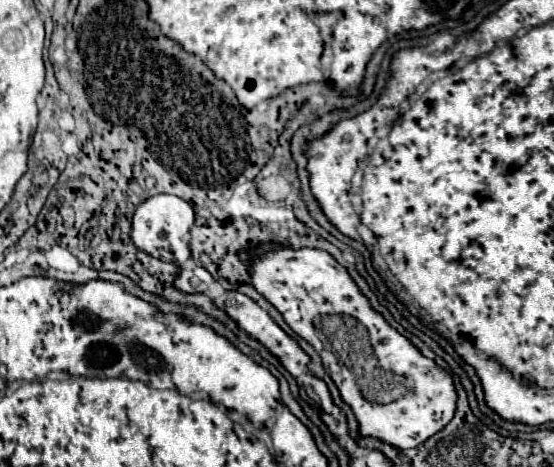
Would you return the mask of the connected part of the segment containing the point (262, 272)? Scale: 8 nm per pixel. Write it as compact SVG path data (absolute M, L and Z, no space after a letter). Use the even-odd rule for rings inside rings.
M263 243L251 263L251 283L265 299L269 299L279 309L285 323L309 345L313 345L315 351L319 351L325 371L339 387L343 401L351 405L359 421L361 435L377 437L399 449L411 449L419 443L425 443L431 435L435 435L435 431L441 431L451 421L457 403L453 377L433 359L425 357L407 337L393 329L383 319L383 315L371 307L367 297L351 279L349 271L339 265L327 251L289 247L275 249L269 243ZM361 325L367 331L367 339L361 339Z

